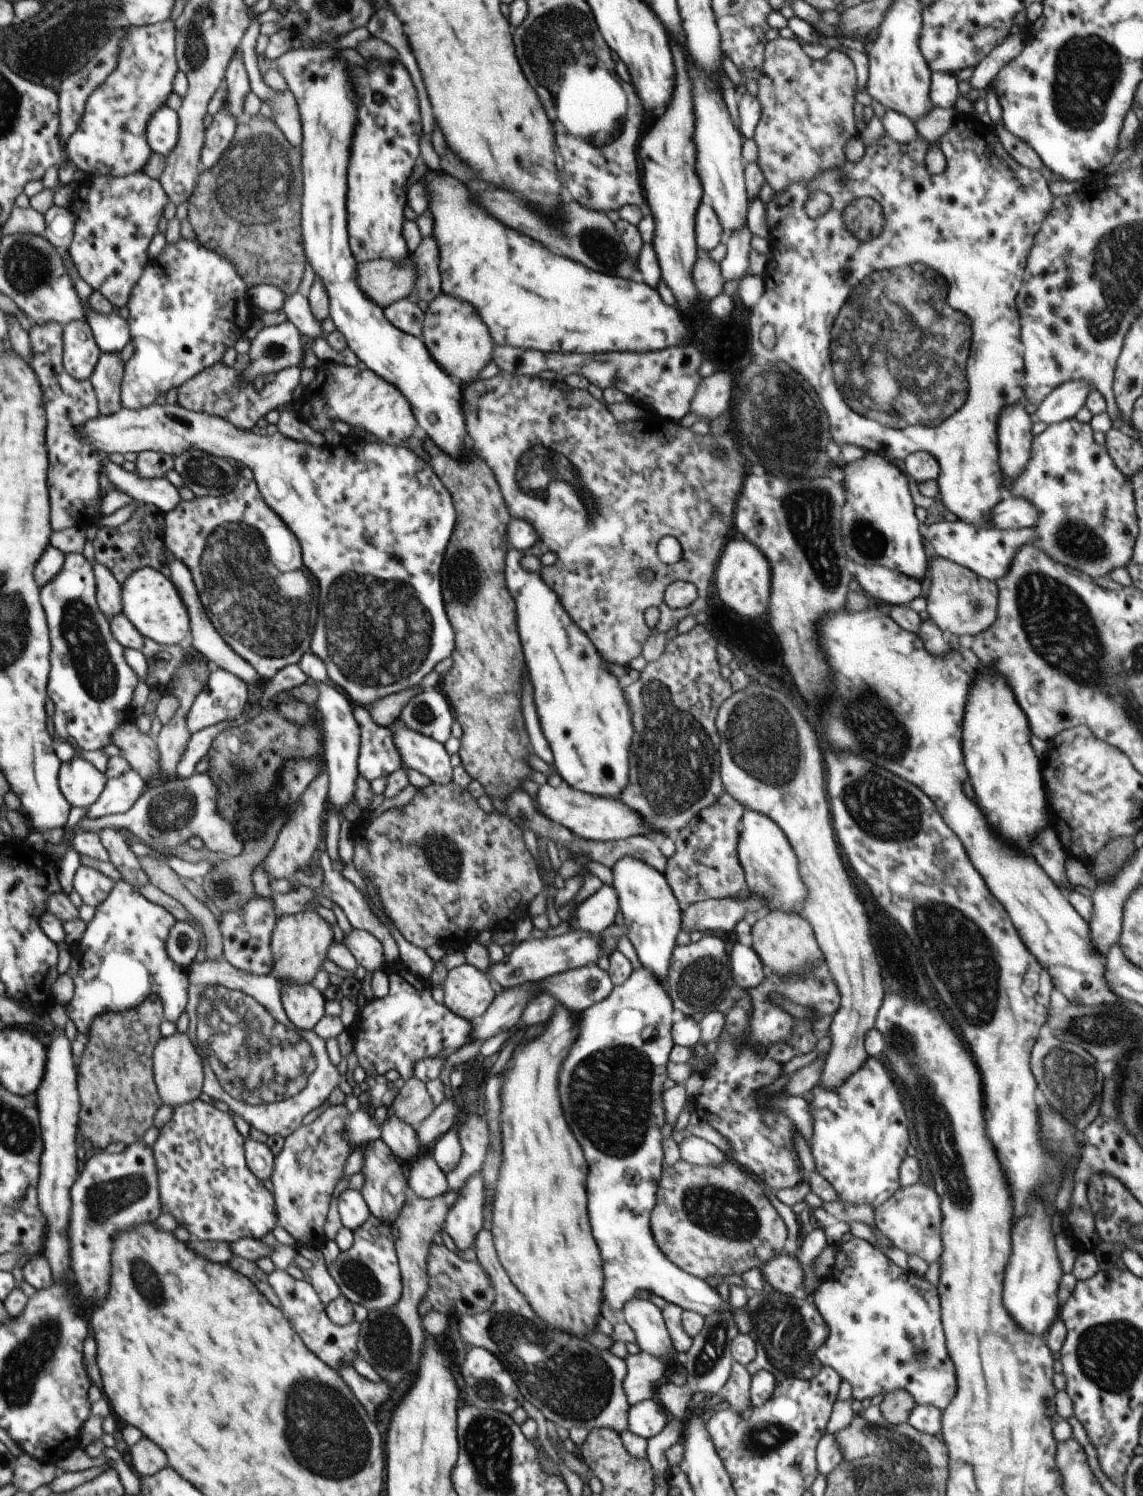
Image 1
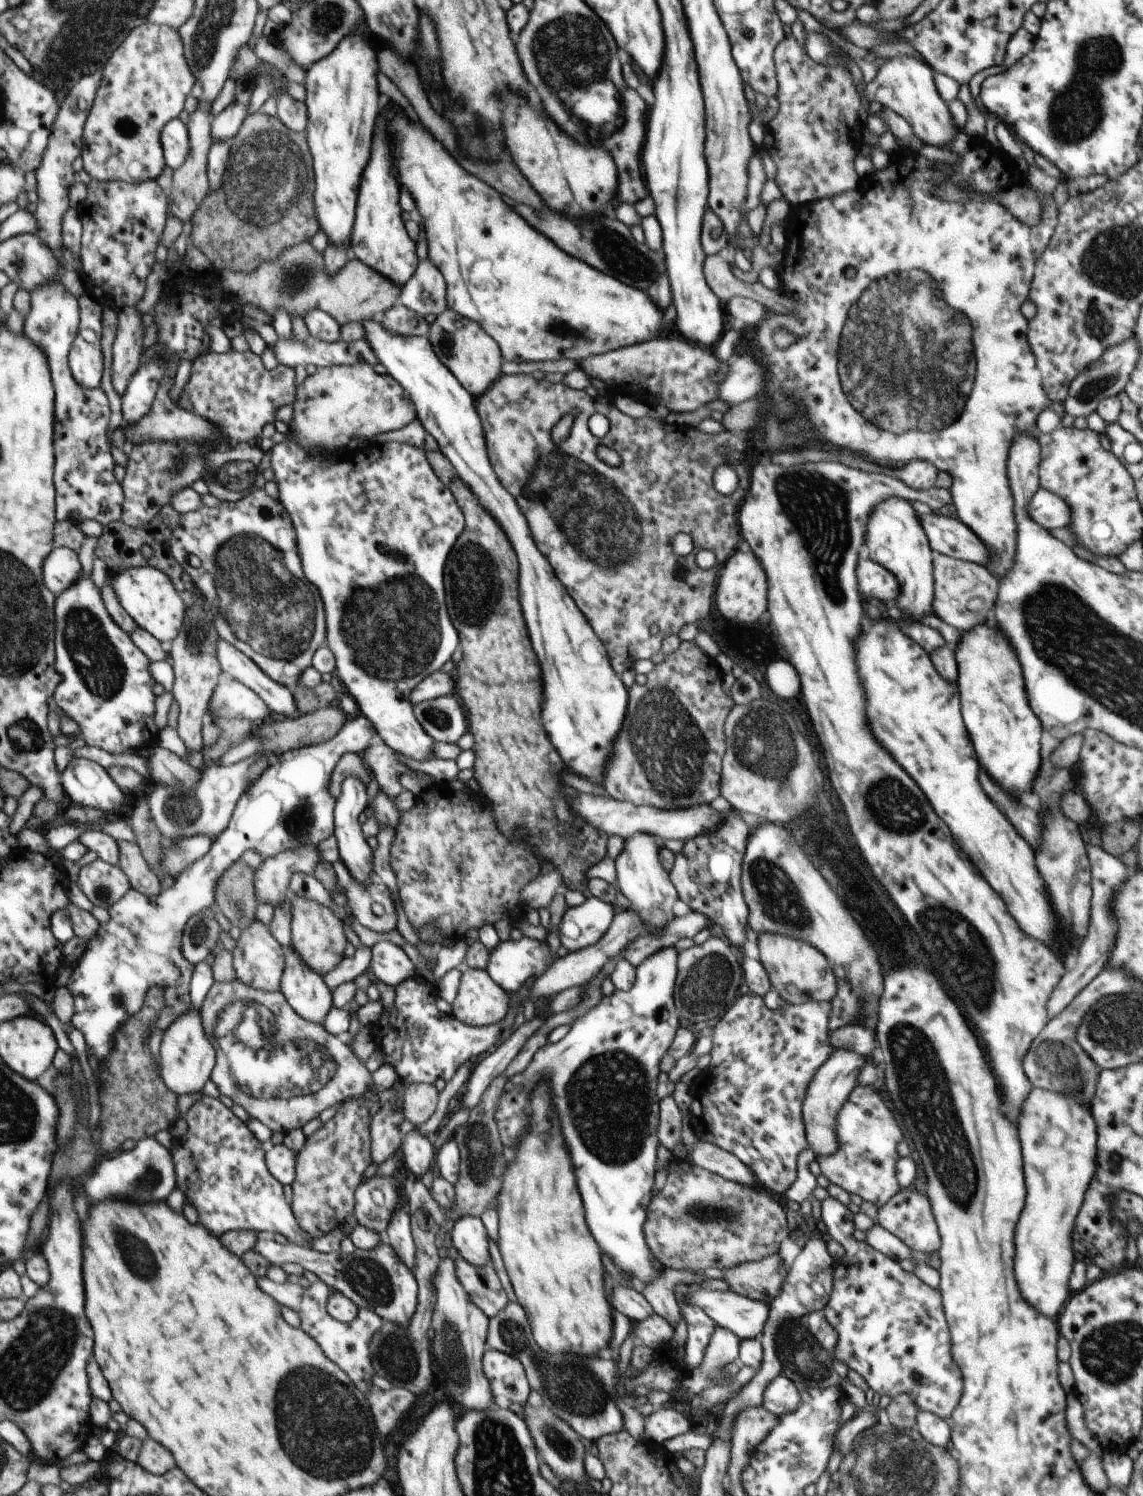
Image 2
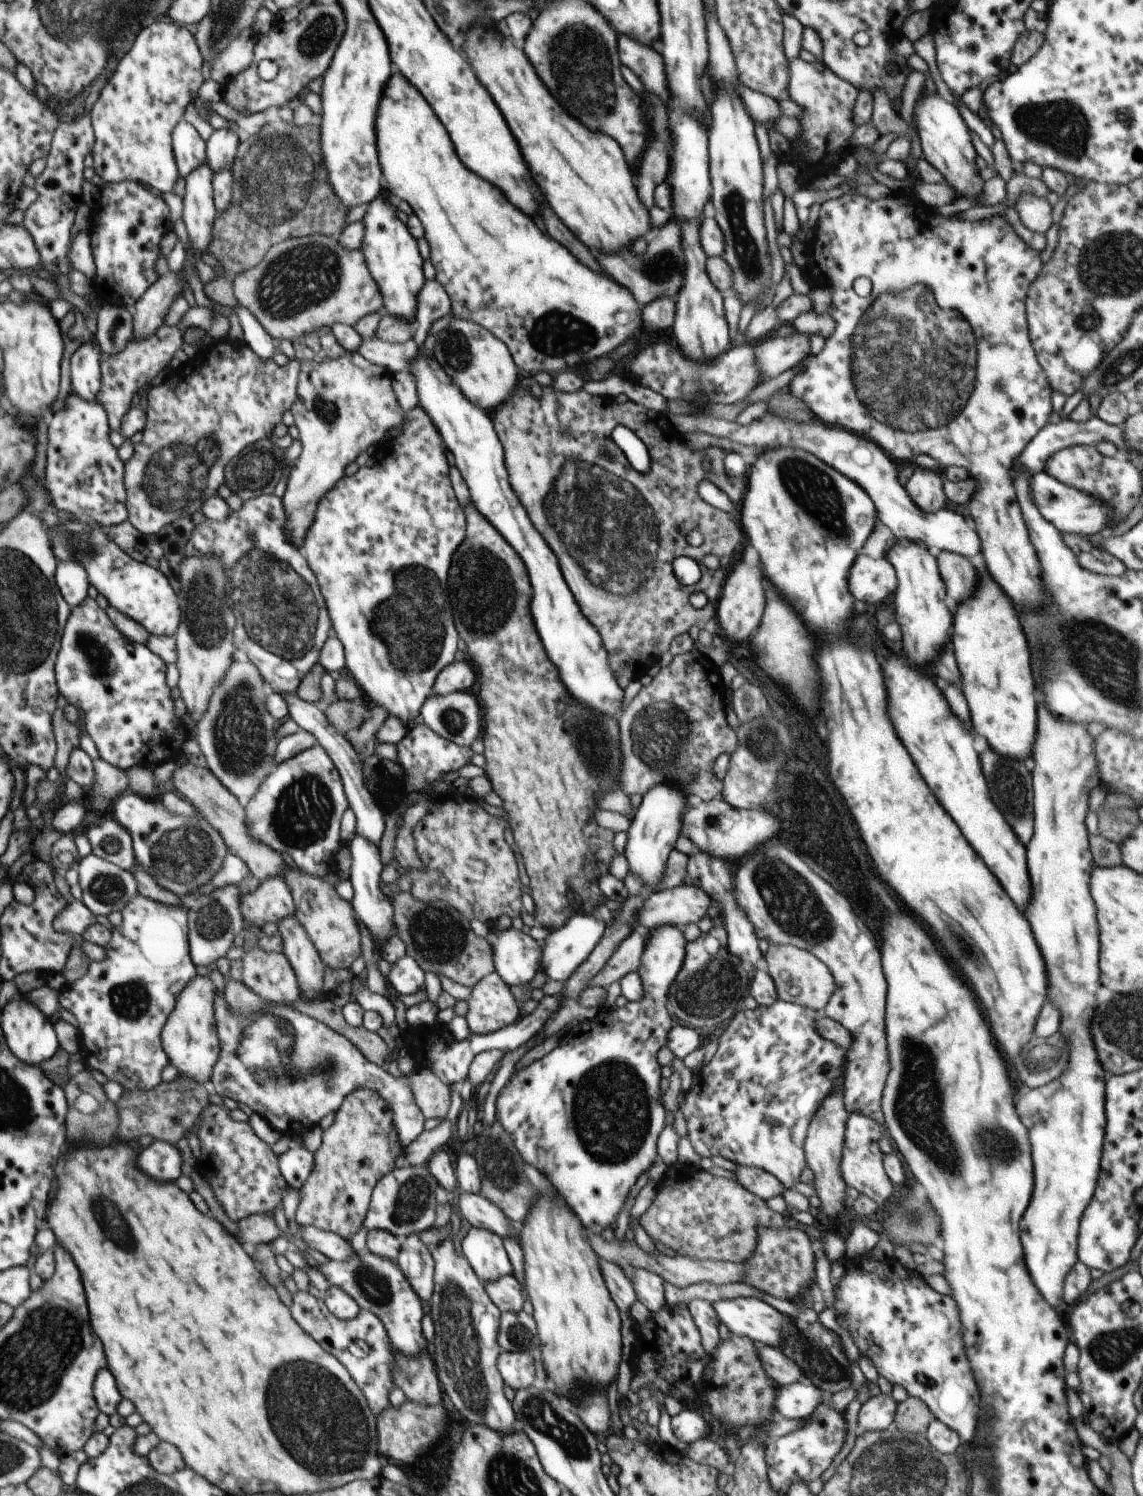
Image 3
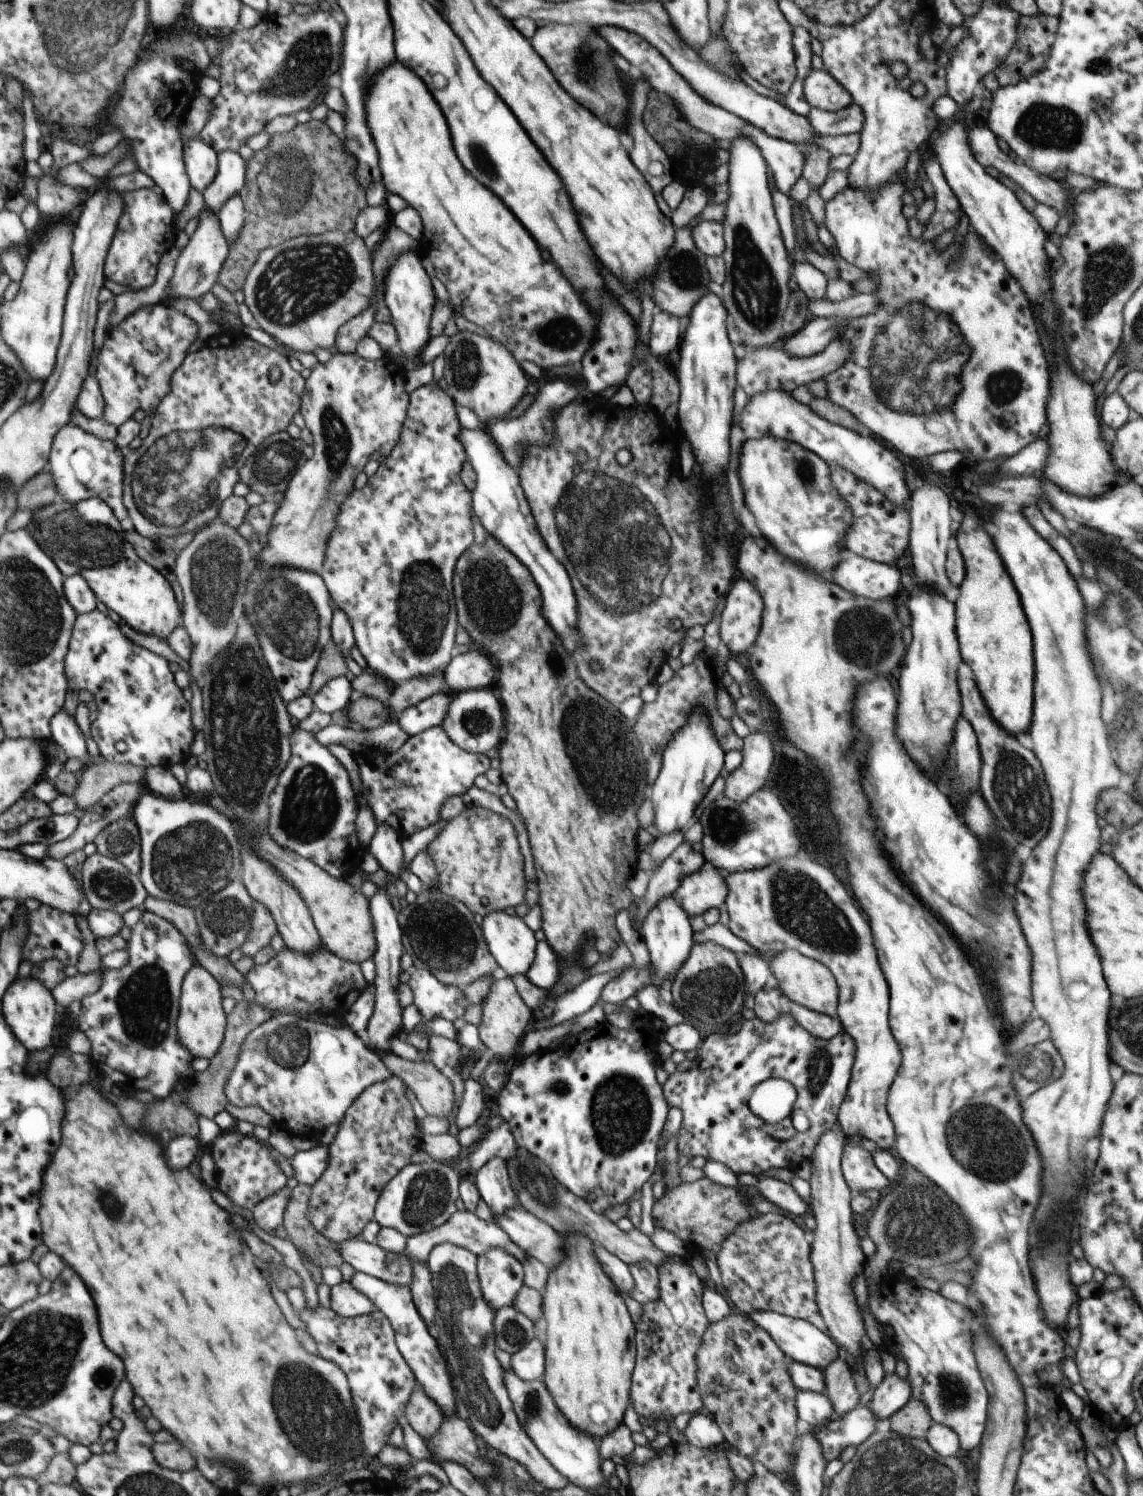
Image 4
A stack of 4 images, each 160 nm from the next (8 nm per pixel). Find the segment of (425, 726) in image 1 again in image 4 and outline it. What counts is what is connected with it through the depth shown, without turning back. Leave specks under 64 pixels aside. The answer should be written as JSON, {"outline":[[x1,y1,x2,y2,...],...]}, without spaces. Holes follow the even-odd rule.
{"outline":[[494,688,460,691,454,694,441,727,460,748,469,753,485,754,501,745,505,732,505,710]]}

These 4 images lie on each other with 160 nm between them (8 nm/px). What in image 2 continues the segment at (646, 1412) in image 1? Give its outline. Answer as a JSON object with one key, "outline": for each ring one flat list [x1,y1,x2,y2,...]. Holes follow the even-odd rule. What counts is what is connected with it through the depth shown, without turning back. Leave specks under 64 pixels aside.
{"outline":[[672,1408,655,1409,644,1417,643,1438,650,1443,664,1443,666,1440,686,1434,693,1429,693,1421,687,1420]]}

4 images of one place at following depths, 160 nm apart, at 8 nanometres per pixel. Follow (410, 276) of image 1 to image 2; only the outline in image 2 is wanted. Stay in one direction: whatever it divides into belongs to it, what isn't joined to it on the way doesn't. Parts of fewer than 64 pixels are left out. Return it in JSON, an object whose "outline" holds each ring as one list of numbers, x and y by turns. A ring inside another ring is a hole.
{"outline":[[302,242,302,244,296,244,292,248,286,248,280,252,280,256,276,260,268,260,260,264,259,268,256,268,254,272,245,274,242,272,234,272,234,270,218,270,219,272,219,286,222,286,224,290,230,292,232,296,236,296,240,300,241,305,250,304,250,306,258,306,262,308,270,318,274,318,276,310,282,308,286,310,288,315,298,314,298,316,306,316,310,310,318,308,323,312,326,312,329,316,332,316,339,326,350,322,362,322,362,320,373,320,380,318,391,307,399,304,399,297,401,294,402,286,394,284,392,280,384,278,380,272,372,270,370,266,363,264,355,257,351,257,349,262,336,272,336,276,330,280,330,276,326,274,326,270,323,270,323,254,320,254,311,242]]}

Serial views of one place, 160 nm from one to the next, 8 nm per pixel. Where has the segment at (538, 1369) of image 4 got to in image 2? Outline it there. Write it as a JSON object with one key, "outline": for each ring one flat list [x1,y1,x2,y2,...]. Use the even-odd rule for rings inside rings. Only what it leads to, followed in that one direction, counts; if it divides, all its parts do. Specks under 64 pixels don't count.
{"outline":[[487,1349,482,1354,482,1372,490,1382,490,1390,499,1407,525,1405,531,1392,530,1384,524,1366,514,1358,514,1352]]}

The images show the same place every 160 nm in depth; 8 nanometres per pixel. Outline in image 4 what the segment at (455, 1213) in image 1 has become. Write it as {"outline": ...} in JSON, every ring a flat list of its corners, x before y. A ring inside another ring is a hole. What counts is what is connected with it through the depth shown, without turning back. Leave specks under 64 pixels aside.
{"outline":[[488,1249,478,1255,477,1275,482,1296,493,1311,512,1307,524,1286,523,1264,503,1249]]}

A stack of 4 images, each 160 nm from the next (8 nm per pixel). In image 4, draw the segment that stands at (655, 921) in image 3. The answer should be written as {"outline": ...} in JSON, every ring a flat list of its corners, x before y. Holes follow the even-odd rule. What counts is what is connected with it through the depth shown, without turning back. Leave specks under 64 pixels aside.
{"outline":[[716,867,700,870,686,877,674,892,674,898,694,916,703,915,710,908,724,904,729,893,725,878,720,876]]}

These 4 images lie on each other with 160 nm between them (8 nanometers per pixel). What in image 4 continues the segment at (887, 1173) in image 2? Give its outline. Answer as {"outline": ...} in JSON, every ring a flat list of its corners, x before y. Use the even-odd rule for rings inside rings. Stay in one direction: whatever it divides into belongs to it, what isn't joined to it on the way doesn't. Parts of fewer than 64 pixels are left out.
{"outline":[[859,1135,847,1138,841,1158,841,1169,846,1184,848,1184,849,1189,854,1195,866,1192,866,1190,880,1191,890,1183,889,1178,886,1178,886,1176,876,1168,871,1152,868,1152,864,1147,859,1145,860,1139,864,1138]]}

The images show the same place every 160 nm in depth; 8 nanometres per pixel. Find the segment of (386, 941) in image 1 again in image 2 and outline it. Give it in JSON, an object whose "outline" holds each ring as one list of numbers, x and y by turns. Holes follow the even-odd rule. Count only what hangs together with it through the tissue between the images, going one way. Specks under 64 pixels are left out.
{"outline":[[340,861,333,863,332,870,336,874,332,881,336,881,335,892,341,891,345,895,354,918,376,933,395,930,397,911,386,884,362,884,354,880,354,876]]}

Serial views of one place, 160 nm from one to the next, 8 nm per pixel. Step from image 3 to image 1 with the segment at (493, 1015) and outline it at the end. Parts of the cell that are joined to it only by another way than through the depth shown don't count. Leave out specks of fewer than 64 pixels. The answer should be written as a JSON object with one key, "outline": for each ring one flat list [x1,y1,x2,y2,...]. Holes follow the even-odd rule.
{"outline":[[467,963,448,970,442,989,444,1005,468,1021,485,1014,497,995,487,974]]}

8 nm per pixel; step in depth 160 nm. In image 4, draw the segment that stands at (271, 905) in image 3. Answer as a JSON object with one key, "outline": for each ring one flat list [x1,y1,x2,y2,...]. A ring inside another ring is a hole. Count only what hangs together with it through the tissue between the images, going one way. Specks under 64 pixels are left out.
{"outline":[[254,901,253,918,245,943,239,948,244,956,253,956,270,944,270,939,278,932,271,912,262,903]]}

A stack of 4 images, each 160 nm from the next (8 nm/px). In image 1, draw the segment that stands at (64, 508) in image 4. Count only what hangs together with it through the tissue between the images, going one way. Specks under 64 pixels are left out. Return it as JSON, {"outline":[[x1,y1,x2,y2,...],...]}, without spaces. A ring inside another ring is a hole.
{"outline":[[140,568,128,576,121,588,123,614,141,636,160,645,183,645,189,642,190,614,167,574,154,568]]}

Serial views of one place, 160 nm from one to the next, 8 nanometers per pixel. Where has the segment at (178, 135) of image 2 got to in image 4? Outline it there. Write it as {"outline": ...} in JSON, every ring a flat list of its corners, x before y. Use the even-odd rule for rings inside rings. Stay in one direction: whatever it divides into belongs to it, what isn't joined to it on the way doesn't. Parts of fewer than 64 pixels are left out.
{"outline":[[199,136,184,143,185,164,192,184,200,193,215,181,219,160,217,152]]}

